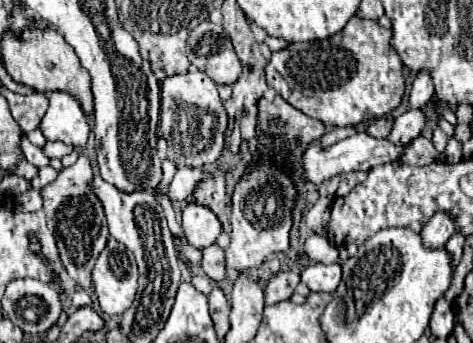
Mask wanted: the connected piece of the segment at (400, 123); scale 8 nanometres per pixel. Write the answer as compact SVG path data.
M407 110L395 118L395 124L387 136L391 144L407 144L421 134L425 126L425 114L421 110Z

